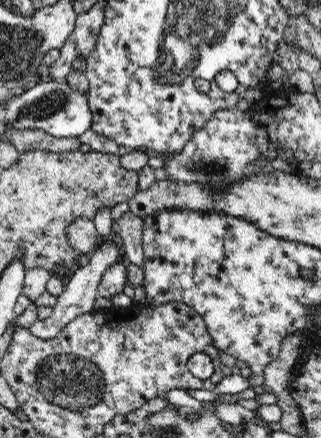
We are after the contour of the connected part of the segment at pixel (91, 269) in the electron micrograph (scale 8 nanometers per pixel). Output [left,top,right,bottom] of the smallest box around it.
[28,240,118,340]

